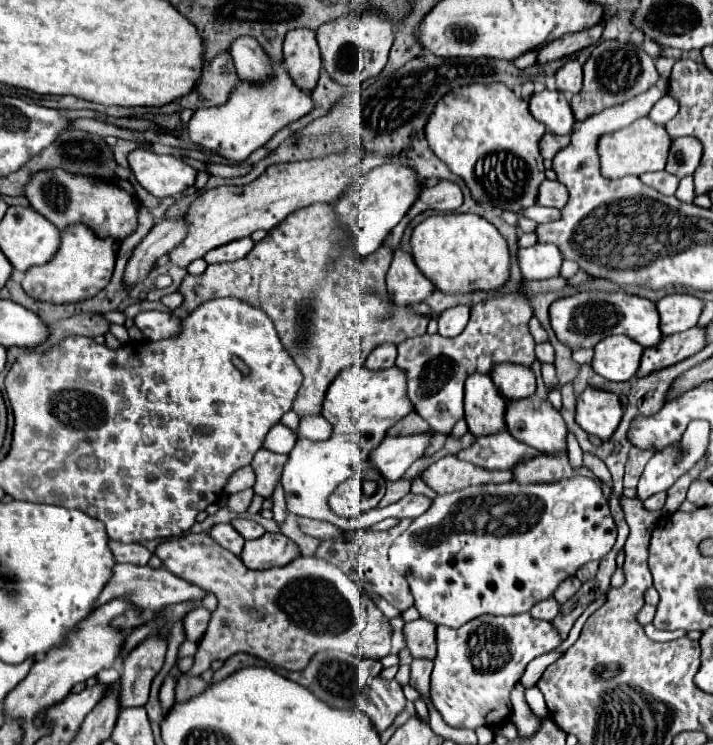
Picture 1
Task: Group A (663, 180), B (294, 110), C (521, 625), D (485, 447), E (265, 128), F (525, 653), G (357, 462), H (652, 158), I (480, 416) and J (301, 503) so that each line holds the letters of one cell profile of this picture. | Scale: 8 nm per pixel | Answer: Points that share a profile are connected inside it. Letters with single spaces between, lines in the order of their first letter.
A
B E
C F
D
G J
H
I

